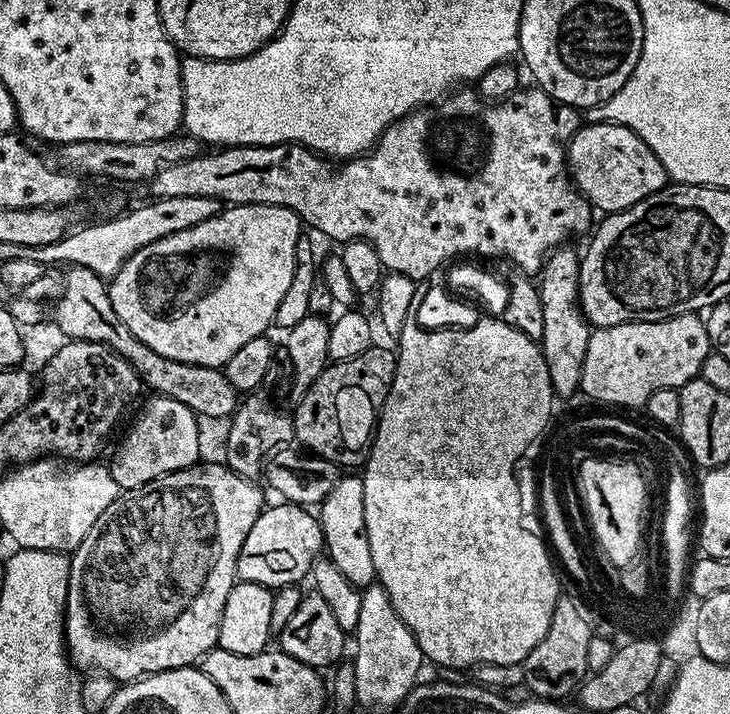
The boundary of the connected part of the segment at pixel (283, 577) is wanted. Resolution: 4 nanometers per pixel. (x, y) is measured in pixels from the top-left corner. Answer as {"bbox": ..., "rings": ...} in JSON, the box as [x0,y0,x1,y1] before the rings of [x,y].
{"bbox":[236,502,324,590],"rings":[[[289,502],[277,503],[273,508],[272,505],[265,507],[258,522],[250,526],[250,534],[246,534],[246,542],[242,542],[236,563],[236,575],[243,583],[262,584],[269,590],[284,588],[288,584],[299,585],[300,579],[311,573],[324,552],[319,519],[313,513],[311,516],[307,507]]]}

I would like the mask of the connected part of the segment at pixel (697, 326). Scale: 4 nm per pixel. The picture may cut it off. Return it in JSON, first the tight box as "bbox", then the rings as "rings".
{"bbox":[580,312,712,408],"rings":[[[684,312],[665,320],[638,320],[635,324],[619,324],[593,331],[590,346],[586,346],[586,362],[582,366],[580,392],[604,404],[625,404],[628,408],[647,405],[650,394],[663,388],[678,388],[699,377],[702,362],[706,362],[712,343],[699,315]]]}

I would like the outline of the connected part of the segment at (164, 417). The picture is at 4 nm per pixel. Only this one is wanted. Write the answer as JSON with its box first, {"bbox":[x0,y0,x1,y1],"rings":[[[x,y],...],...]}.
{"bbox":[110,395,200,490],"rings":[[[153,395],[151,399],[125,434],[116,457],[110,461],[112,476],[121,490],[137,488],[159,476],[180,472],[200,460],[196,413],[169,396]]]}

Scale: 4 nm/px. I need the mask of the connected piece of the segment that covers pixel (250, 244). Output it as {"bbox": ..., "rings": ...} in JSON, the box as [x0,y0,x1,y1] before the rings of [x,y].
{"bbox":[108,204,302,369],"rings":[[[233,204],[225,207],[217,216],[210,218],[210,222],[202,222],[198,226],[190,226],[190,230],[178,230],[178,234],[170,234],[166,238],[158,238],[158,242],[150,242],[150,246],[142,246],[142,250],[134,253],[127,262],[118,270],[116,276],[111,277],[108,284],[110,302],[122,318],[122,322],[154,354],[162,354],[162,358],[174,358],[174,362],[186,362],[194,366],[210,366],[211,368],[223,369],[224,365],[230,362],[246,342],[252,338],[258,338],[268,332],[267,328],[273,327],[278,302],[282,302],[287,288],[290,287],[290,278],[294,278],[294,266],[296,265],[296,243],[302,235],[302,221],[294,210],[287,206],[274,206],[273,204]]]}

